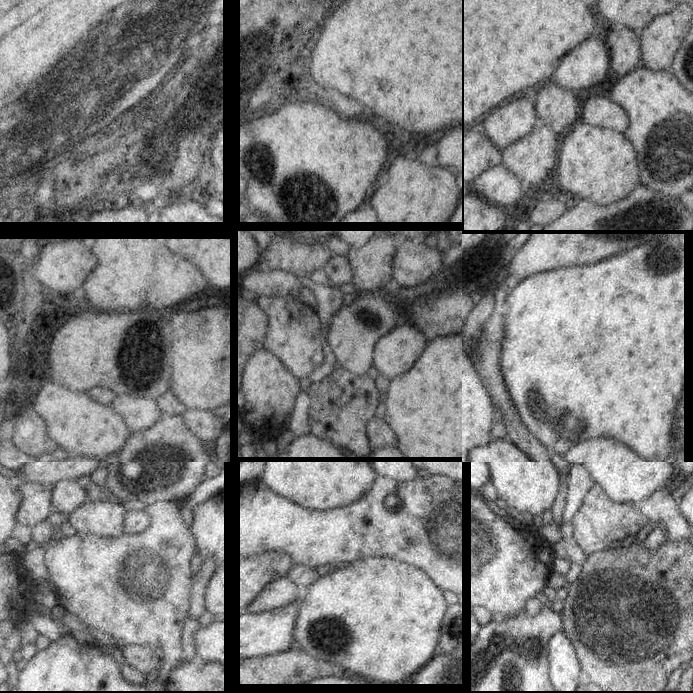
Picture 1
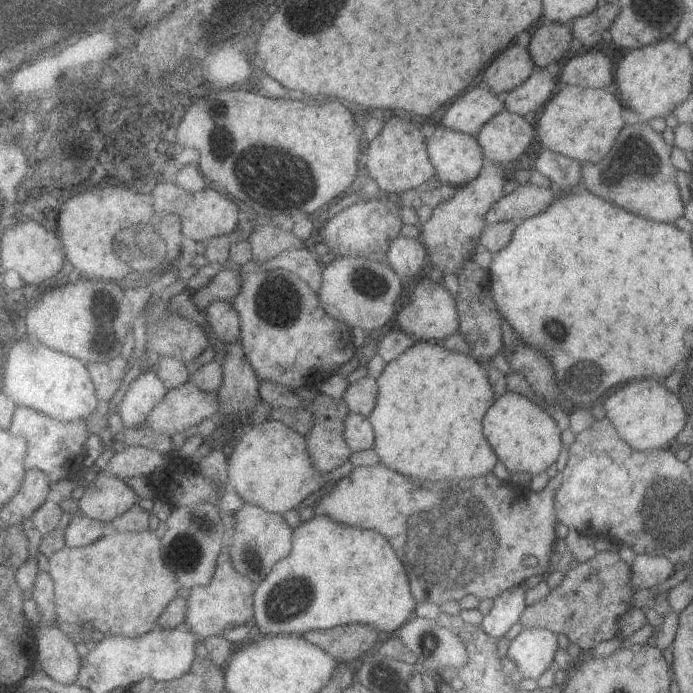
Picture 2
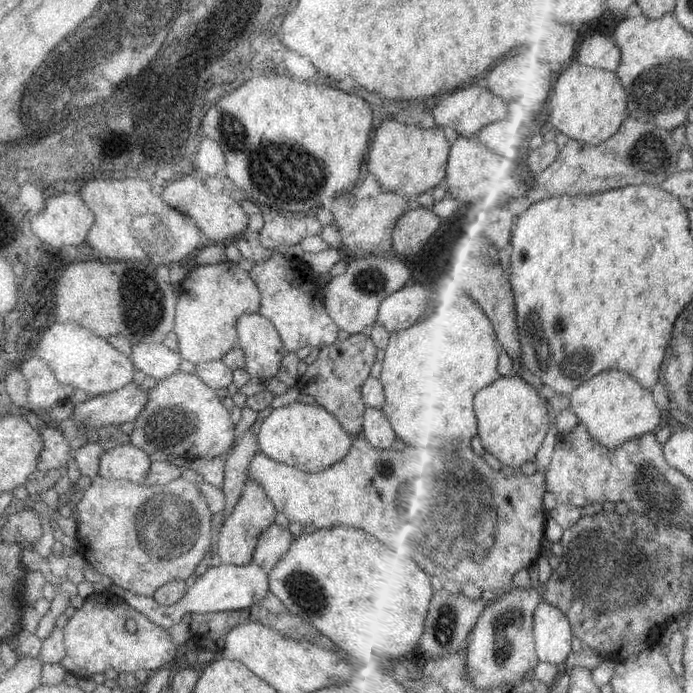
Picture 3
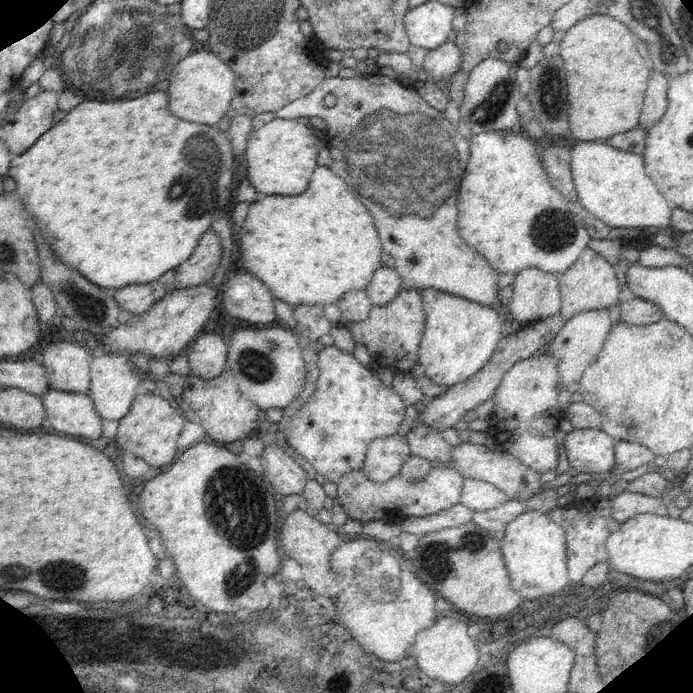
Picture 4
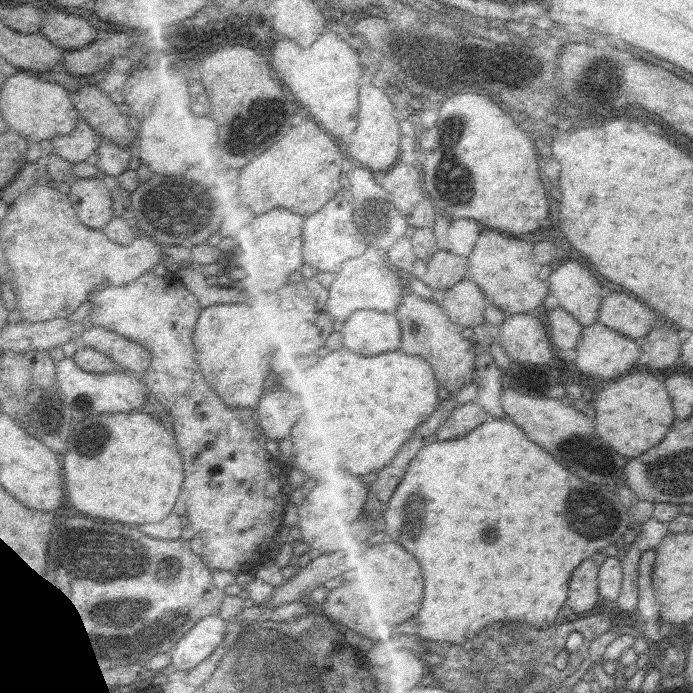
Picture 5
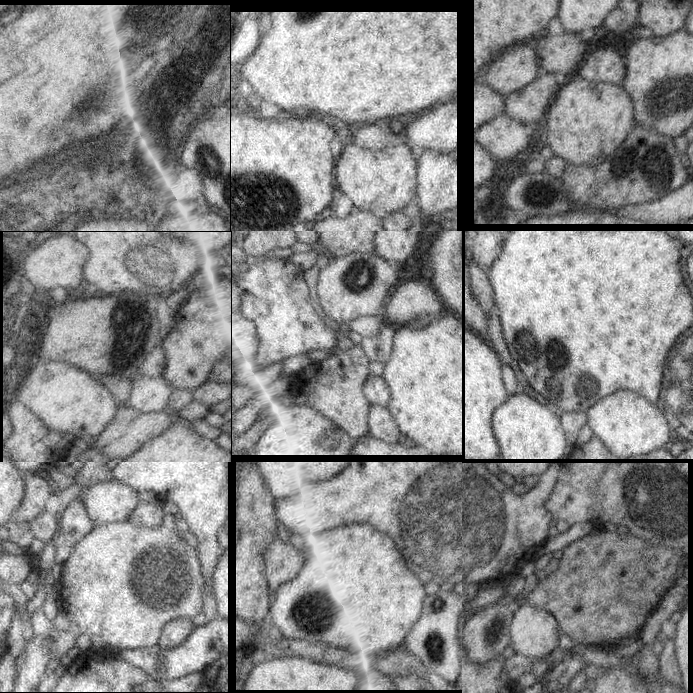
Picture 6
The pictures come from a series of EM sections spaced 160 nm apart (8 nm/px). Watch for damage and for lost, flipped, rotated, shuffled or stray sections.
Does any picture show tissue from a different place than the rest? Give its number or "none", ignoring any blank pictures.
none

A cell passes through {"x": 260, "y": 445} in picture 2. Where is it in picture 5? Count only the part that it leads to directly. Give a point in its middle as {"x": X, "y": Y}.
{"x": 232, "y": 344}

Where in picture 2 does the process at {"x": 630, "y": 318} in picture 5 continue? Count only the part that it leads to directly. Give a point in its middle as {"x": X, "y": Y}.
{"x": 507, "y": 72}

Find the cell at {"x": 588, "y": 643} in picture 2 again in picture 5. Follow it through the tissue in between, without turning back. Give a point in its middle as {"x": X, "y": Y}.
{"x": 298, "y": 686}

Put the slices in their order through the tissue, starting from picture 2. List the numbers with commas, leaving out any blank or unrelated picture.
2, 4, 6, 3, 1, 5

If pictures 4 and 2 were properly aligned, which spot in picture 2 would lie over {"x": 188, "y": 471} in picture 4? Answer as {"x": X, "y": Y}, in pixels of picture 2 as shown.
{"x": 336, "y": 168}

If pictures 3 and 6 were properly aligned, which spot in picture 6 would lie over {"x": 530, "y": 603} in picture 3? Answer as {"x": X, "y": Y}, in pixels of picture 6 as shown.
{"x": 517, "y": 602}

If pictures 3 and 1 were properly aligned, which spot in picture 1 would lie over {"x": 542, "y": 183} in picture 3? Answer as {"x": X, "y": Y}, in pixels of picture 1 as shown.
{"x": 539, "y": 244}

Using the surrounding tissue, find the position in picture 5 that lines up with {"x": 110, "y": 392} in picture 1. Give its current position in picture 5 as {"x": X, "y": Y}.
{"x": 212, "y": 114}

